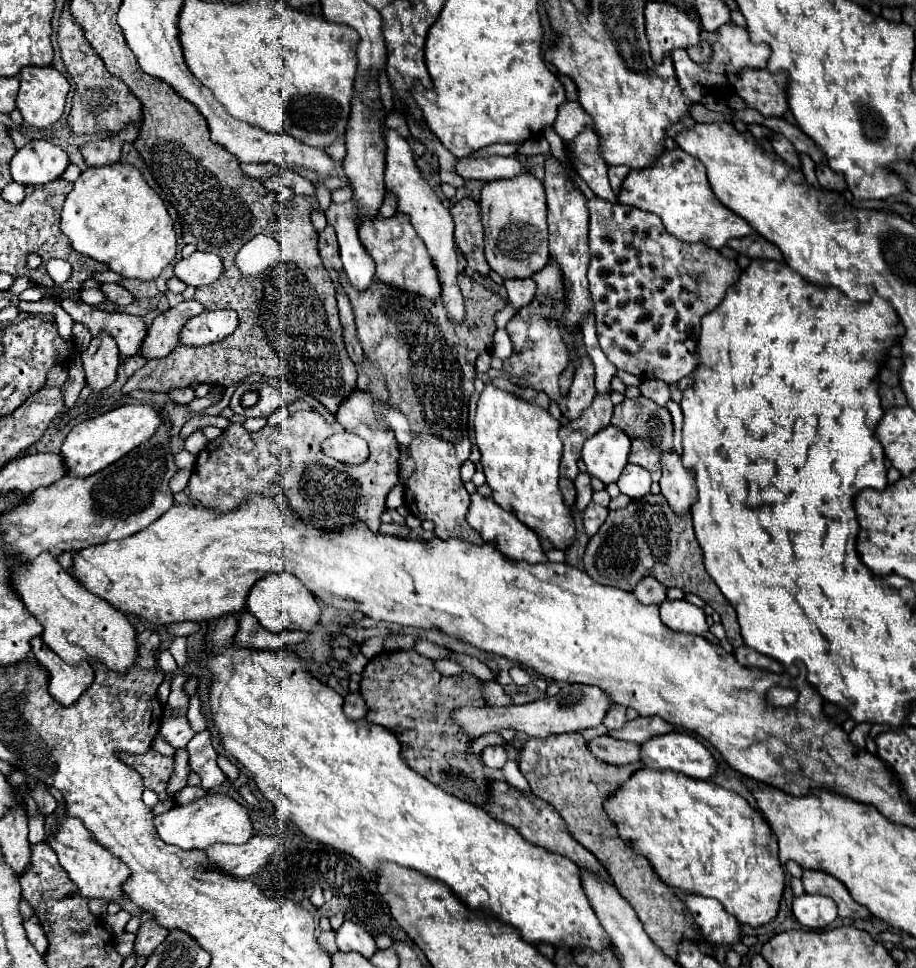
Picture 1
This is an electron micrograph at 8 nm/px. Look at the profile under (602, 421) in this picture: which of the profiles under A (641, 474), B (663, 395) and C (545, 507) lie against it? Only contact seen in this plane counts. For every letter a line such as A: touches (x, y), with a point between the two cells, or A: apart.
A: apart
B: apart
C: touches (562, 450)

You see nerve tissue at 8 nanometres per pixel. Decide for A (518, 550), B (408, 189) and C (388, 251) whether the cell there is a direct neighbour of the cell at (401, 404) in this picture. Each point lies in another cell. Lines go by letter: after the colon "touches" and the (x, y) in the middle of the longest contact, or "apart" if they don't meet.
A: touches (470, 524)
B: touches (463, 304)
C: touches (405, 289)

